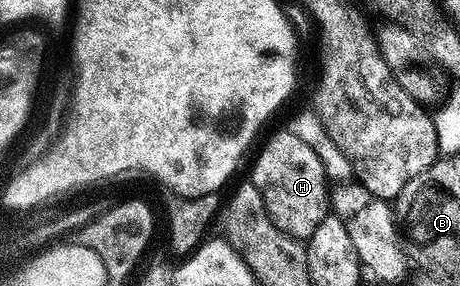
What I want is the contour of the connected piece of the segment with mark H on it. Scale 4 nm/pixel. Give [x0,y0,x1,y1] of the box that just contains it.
[250,129,330,241]

